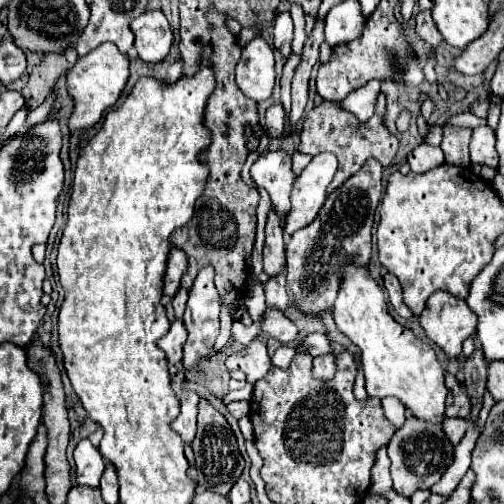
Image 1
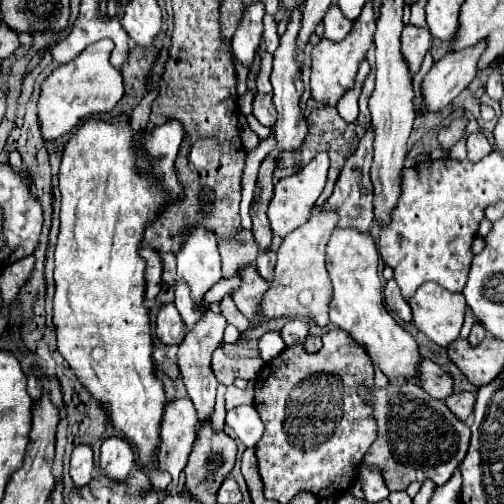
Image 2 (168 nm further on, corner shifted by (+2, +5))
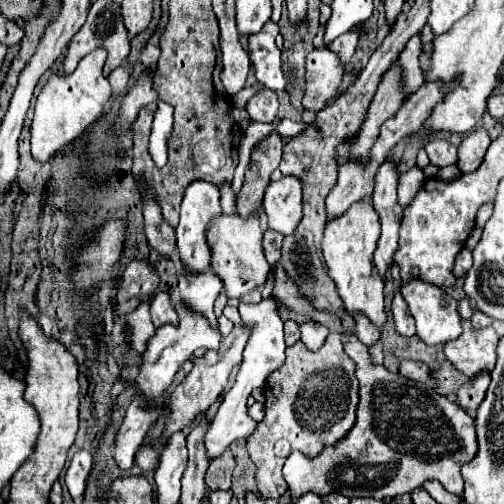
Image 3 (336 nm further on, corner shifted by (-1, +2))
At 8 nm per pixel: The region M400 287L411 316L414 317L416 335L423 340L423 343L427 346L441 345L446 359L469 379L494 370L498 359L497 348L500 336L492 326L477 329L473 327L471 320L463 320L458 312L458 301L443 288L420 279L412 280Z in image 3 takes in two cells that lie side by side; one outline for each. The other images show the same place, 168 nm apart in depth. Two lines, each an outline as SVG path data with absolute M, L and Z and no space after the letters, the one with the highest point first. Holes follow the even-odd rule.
M420 279L412 280L412 282L400 285L400 287L411 316L414 317L416 335L423 340L423 343L427 346L443 346L460 336L463 332L463 319L458 312L458 301L447 294L443 288L438 288L438 286L428 284Z
M471 320L462 321L463 332L443 345L446 359L469 379L494 370L500 336L492 326L474 328Z

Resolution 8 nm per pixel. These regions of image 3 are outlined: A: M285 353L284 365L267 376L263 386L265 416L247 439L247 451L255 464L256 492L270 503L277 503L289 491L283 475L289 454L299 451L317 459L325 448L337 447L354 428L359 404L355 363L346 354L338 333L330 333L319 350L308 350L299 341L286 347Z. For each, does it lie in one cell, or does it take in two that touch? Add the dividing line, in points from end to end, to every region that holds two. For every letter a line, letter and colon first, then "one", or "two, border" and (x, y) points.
A: one

